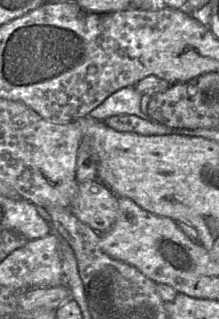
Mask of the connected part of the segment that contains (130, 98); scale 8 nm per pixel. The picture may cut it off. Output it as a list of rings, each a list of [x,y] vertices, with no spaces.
[[[134,86],[121,88],[94,108],[88,117],[103,121],[111,116],[126,114],[152,121],[148,115],[140,111],[140,99],[141,94],[136,91]]]

